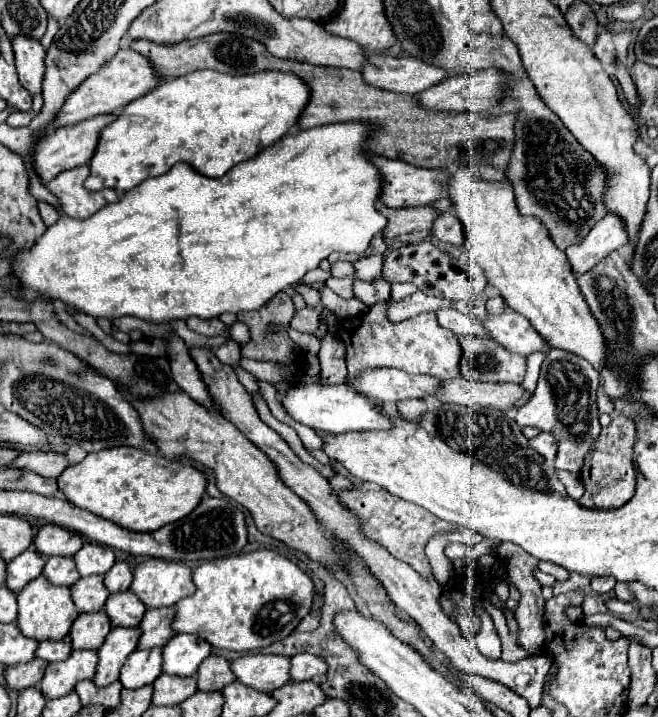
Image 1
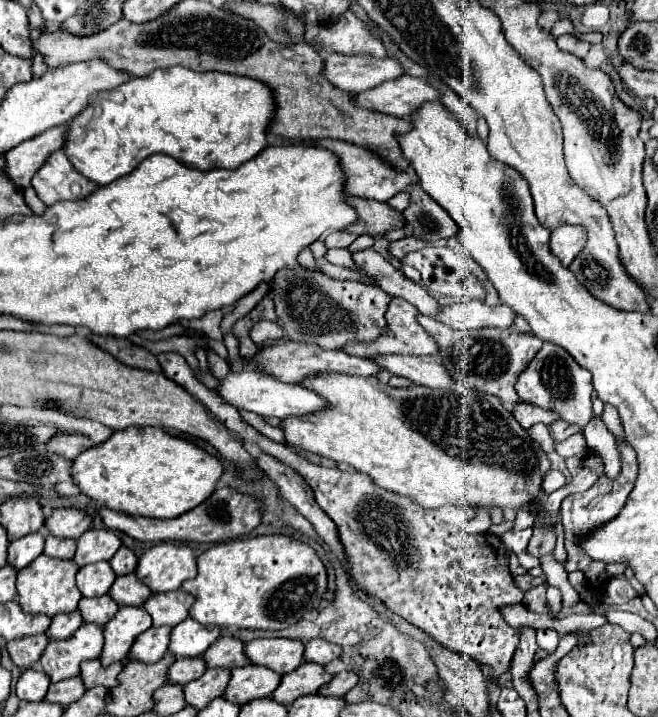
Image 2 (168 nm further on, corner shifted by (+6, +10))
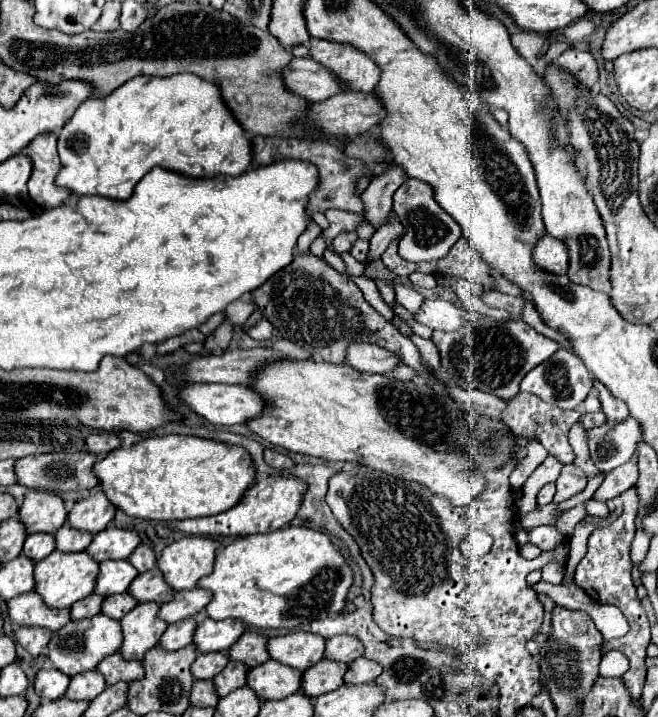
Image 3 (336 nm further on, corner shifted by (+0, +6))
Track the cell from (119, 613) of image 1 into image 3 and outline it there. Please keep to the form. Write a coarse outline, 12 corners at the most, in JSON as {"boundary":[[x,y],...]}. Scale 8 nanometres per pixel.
{"boundary":[[152,568],[138,574],[128,594],[138,602],[164,604],[172,588],[162,572]]}

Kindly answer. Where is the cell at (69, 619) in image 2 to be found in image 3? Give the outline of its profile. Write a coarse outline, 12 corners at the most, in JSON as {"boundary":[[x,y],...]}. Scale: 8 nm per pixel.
{"boundary":[[90,594],[70,608],[70,618],[84,620],[100,612],[102,596]]}

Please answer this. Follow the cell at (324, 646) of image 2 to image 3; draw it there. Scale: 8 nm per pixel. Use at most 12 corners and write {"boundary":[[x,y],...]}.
{"boundary":[[354,636],[326,640],[324,656],[350,664],[360,658],[364,646]]}

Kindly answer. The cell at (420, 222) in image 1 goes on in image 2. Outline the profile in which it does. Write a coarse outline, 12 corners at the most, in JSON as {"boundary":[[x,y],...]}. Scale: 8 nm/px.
{"boundary":[[348,196],[358,220],[352,234],[382,234],[404,226],[402,214],[384,202]]}

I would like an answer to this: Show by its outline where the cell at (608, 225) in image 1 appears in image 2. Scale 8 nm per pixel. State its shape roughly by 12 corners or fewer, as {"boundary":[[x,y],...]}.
{"boundary":[[578,226],[552,230],[550,252],[570,266],[586,236]]}

